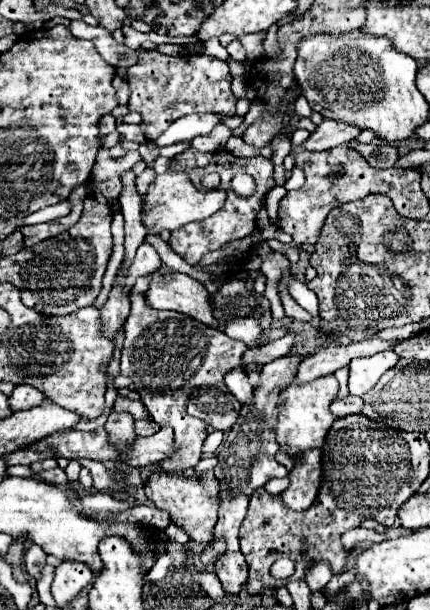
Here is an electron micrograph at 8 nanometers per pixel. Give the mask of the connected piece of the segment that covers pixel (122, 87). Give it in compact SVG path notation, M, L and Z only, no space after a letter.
M119 75L113 79L113 87L115 87L115 91L117 91L117 99L119 99L119 103L121 105L127 105L127 101L129 101L129 85L127 85L127 81L125 79L121 79Z

